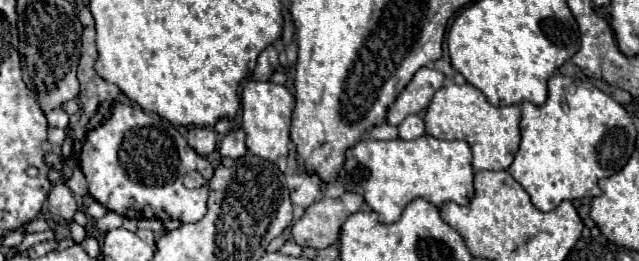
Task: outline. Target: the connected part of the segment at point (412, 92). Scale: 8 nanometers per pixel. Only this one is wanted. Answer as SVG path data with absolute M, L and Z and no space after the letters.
M420 68L414 78L408 82L408 86L398 94L394 104L386 112L386 124L398 126L408 114L418 114L424 110L434 92L444 86L444 74L434 68Z

